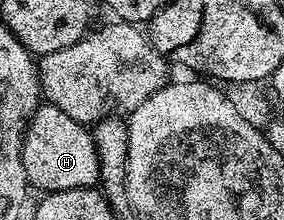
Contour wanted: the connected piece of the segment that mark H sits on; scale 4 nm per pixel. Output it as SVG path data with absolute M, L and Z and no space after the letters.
M39 103L36 115L29 121L22 138L22 160L27 181L33 187L35 184L42 194L88 188L99 183L97 146L94 144L91 129L68 118L68 114L64 114L55 104Z

